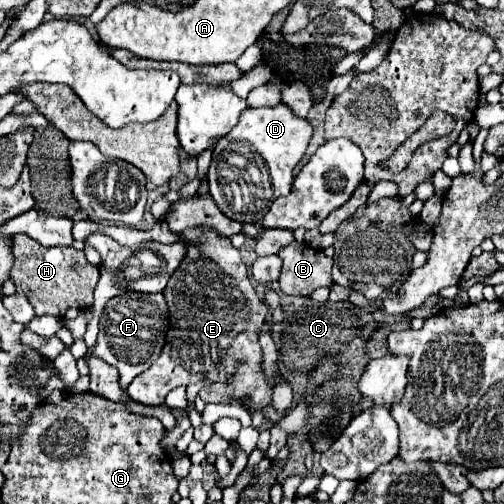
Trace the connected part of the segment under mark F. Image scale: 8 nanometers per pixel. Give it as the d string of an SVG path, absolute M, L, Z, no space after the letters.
M129 292L115 296L107 302L99 318L99 338L97 344L89 348L95 358L105 360L107 364L119 370L121 386L125 388L135 376L145 372L165 346L165 334L169 324L169 312L163 294L139 294Z

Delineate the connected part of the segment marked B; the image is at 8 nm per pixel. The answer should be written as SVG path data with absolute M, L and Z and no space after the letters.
M293 242L279 250L283 260L279 288L283 294L309 296L319 286L333 284L331 266L333 260L323 254L323 250L315 250L305 242Z

